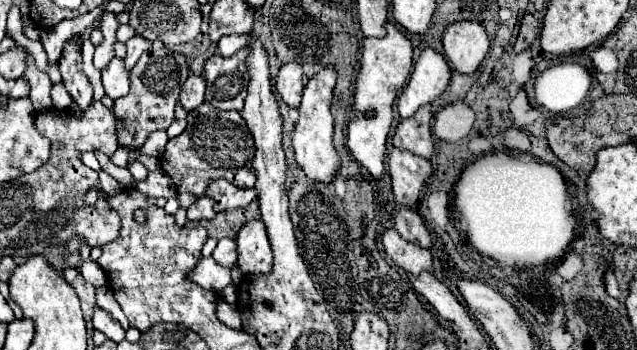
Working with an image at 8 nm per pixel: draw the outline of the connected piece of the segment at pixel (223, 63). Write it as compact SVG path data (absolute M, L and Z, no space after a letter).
M242 47L232 57L212 55L204 63L206 81L206 101L216 109L242 111L246 89L248 89L248 69L246 69L248 47Z

